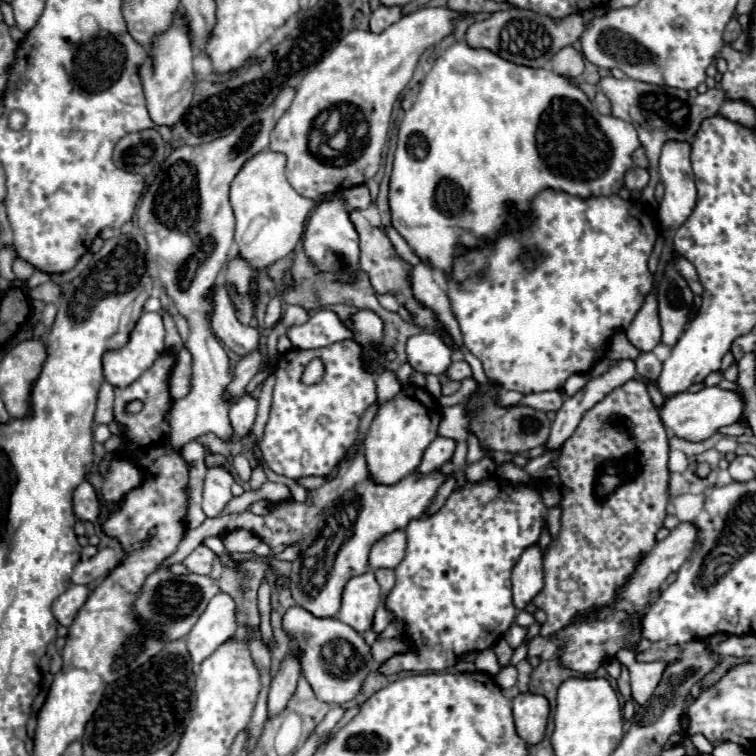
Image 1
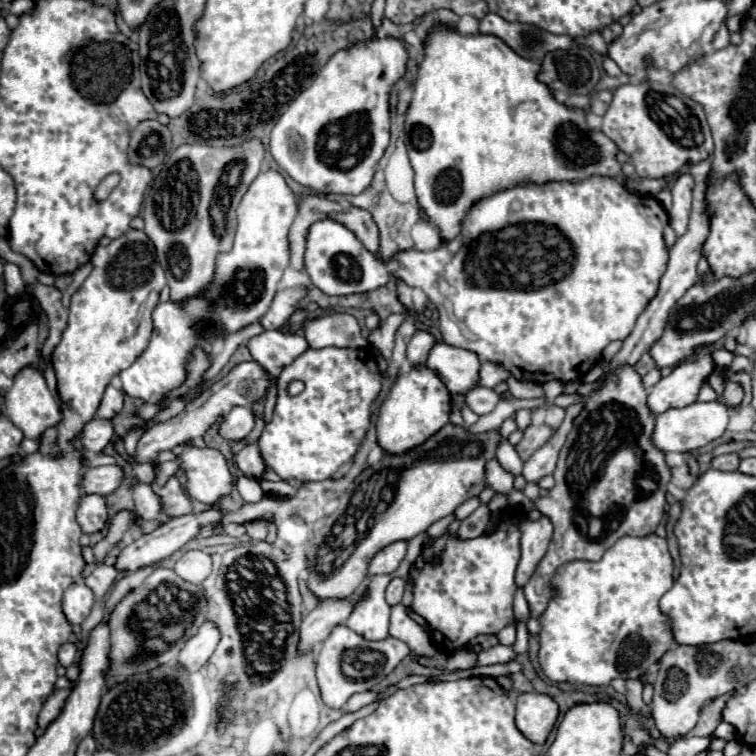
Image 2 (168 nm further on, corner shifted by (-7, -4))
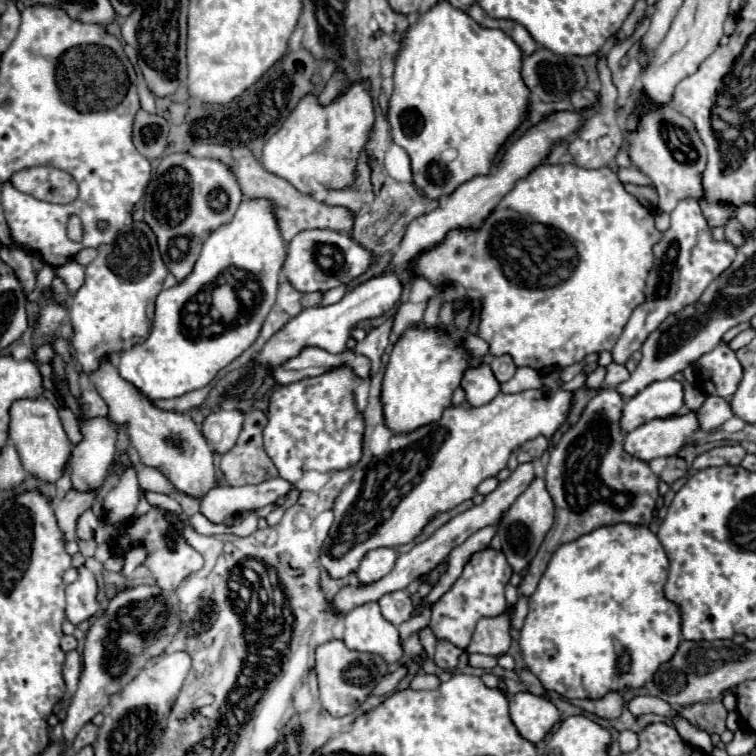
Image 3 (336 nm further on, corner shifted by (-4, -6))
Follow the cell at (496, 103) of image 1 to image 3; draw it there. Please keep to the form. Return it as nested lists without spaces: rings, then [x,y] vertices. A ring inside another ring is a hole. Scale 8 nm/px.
[[[438,1],[434,7],[420,13],[400,41],[402,49],[396,57],[394,91],[388,105],[392,139],[410,155],[414,185],[422,189],[426,197],[438,199],[440,195],[450,195],[468,179],[486,175],[502,143],[524,119],[528,87],[524,87],[520,79],[522,51],[504,31],[478,25],[464,9],[452,7],[448,1]]]

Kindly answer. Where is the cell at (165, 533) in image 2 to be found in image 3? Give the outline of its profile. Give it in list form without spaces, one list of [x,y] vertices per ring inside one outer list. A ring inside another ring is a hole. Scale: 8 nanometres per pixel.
[[[282,477],[268,479],[258,485],[244,487],[214,487],[206,493],[200,511],[214,523],[224,523],[230,513],[256,511],[272,505],[278,497],[288,493],[288,481]]]

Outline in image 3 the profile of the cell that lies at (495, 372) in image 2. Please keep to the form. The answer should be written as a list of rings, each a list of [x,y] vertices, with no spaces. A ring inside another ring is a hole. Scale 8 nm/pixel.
[[[510,355],[492,357],[492,359],[490,359],[490,367],[492,367],[492,371],[494,371],[494,375],[496,375],[496,379],[498,379],[500,383],[510,381],[510,379],[514,377],[516,369],[518,369],[518,367],[514,365],[514,361],[512,361]]]

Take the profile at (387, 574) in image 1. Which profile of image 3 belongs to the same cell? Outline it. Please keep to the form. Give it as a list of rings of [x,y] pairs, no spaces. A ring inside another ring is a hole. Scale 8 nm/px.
[[[406,591],[388,593],[378,599],[378,605],[380,605],[384,619],[388,619],[392,625],[400,625],[400,623],[408,621],[412,615],[412,609],[414,609],[410,595]]]

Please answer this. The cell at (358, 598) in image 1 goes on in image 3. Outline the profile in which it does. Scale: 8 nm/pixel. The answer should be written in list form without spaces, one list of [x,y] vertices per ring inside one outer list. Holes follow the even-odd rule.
[[[364,603],[348,611],[344,617],[344,627],[342,641],[348,649],[378,655],[388,665],[402,659],[398,629],[382,617],[378,603]]]

